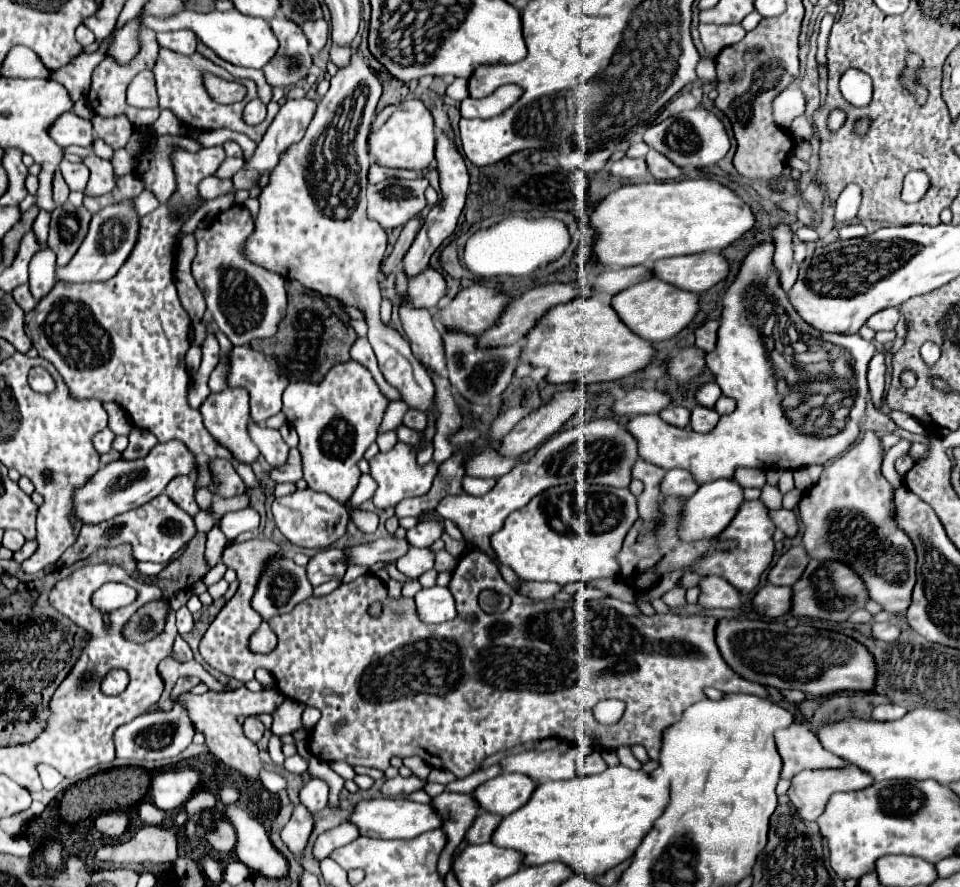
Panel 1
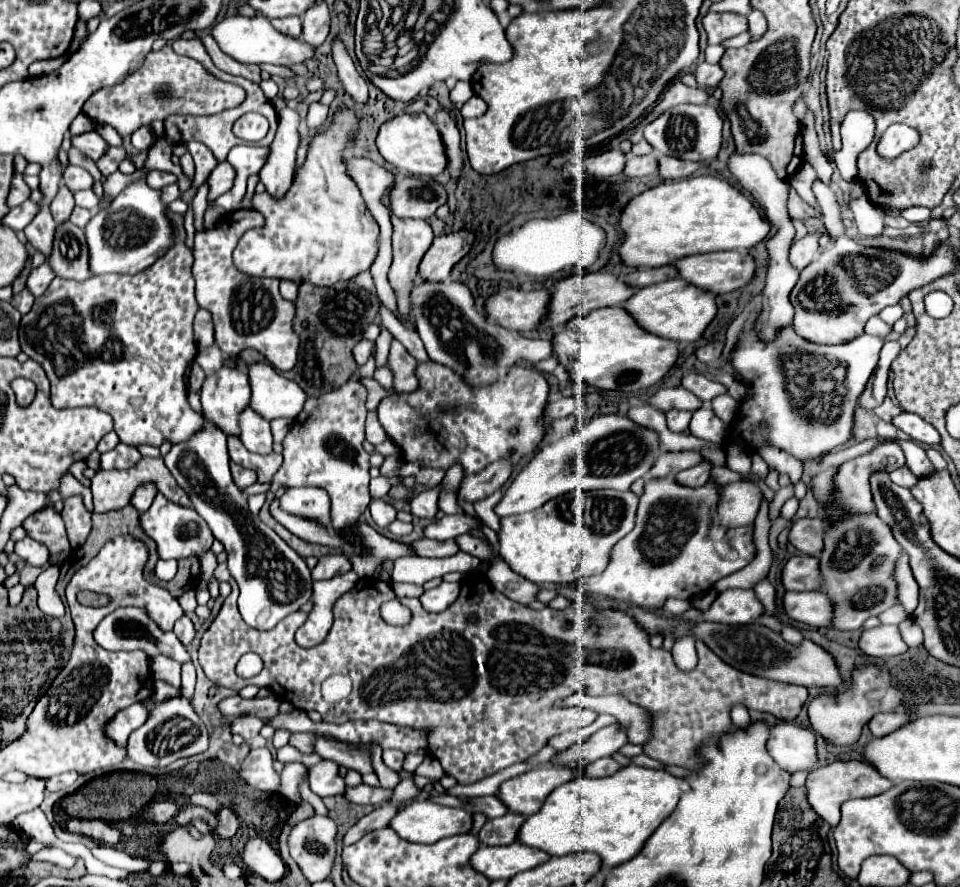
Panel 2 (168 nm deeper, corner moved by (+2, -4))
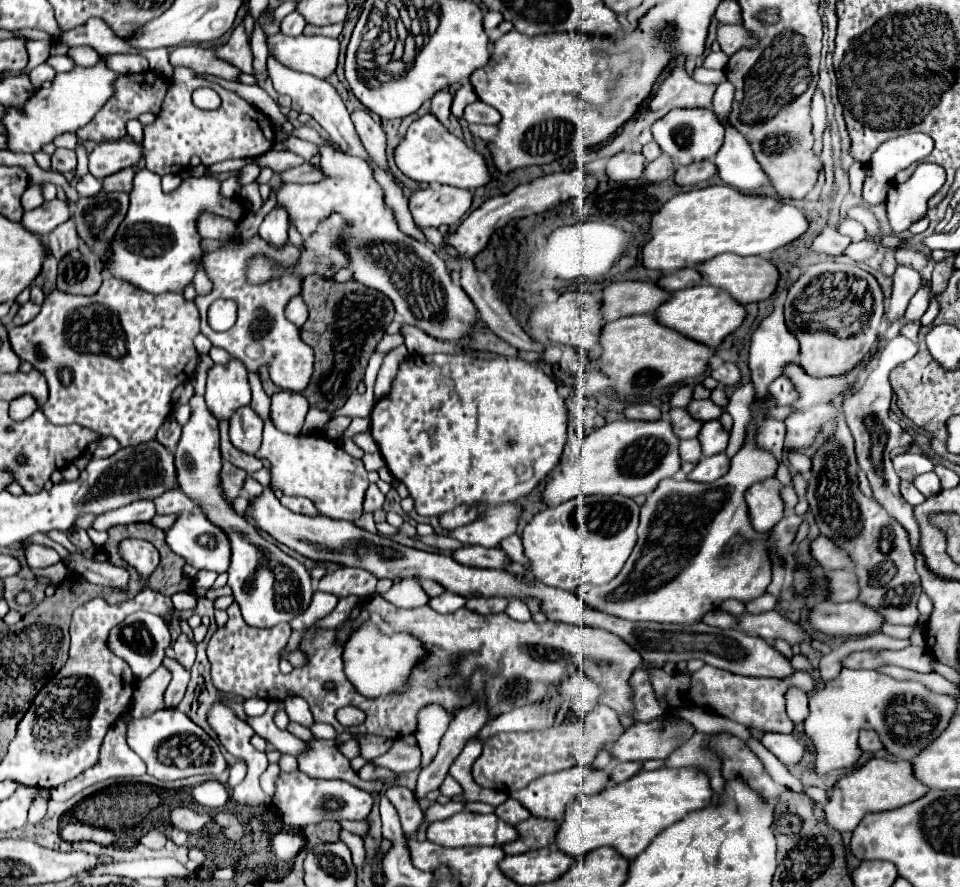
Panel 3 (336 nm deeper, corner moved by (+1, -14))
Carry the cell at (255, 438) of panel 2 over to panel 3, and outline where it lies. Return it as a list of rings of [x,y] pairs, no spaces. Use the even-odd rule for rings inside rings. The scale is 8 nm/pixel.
[[[242,406],[232,412],[228,422],[232,444],[246,454],[254,454],[262,442],[262,418],[250,406]]]

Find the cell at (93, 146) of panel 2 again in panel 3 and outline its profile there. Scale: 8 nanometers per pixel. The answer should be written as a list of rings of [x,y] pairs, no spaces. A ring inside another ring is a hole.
[[[130,138],[102,142],[90,154],[90,174],[102,180],[114,172],[120,172],[122,168],[136,168],[142,158],[142,142],[134,142]]]

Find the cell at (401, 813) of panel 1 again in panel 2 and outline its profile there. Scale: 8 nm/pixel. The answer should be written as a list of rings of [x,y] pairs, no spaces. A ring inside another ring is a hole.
[[[413,800],[397,810],[389,822],[389,828],[393,828],[399,838],[407,842],[433,844],[441,838],[469,832],[471,824],[473,816],[465,808],[449,808],[429,800]]]

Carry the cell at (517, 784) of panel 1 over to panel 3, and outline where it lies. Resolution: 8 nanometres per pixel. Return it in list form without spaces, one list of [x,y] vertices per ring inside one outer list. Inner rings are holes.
[[[574,766],[570,770],[546,774],[538,780],[530,782],[526,788],[522,788],[522,792],[514,792],[514,798],[522,800],[522,804],[526,804],[526,808],[530,808],[530,812],[534,816],[546,816],[550,820],[562,820],[564,810],[570,802],[574,802],[576,798],[600,794],[608,786],[608,782],[610,782],[610,776],[606,770],[596,770],[596,768],[588,768],[588,766]]]

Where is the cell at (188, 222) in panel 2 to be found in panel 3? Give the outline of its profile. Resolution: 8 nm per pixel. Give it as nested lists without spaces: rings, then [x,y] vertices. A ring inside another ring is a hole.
[[[106,278],[102,288],[94,294],[94,296],[70,296],[66,292],[50,292],[42,304],[42,310],[40,314],[30,320],[28,324],[24,326],[14,326],[10,328],[8,336],[10,336],[10,346],[12,350],[18,354],[20,360],[28,360],[36,370],[40,370],[46,380],[48,380],[48,386],[52,390],[52,396],[48,398],[48,402],[44,404],[44,414],[46,418],[52,422],[52,424],[80,424],[84,428],[90,428],[94,432],[98,432],[100,436],[114,436],[124,448],[126,446],[134,446],[134,444],[140,444],[140,442],[146,442],[146,440],[154,440],[156,438],[156,430],[162,426],[162,422],[166,420],[166,416],[170,414],[172,410],[172,404],[170,404],[170,394],[176,386],[188,382],[196,370],[196,364],[198,364],[198,352],[192,344],[194,336],[198,336],[200,332],[200,316],[198,316],[198,308],[196,304],[192,304],[195,296],[197,295],[194,283],[189,284],[185,289],[183,296],[178,294],[150,294],[150,292],[144,292],[128,282],[122,282],[118,278]]]

